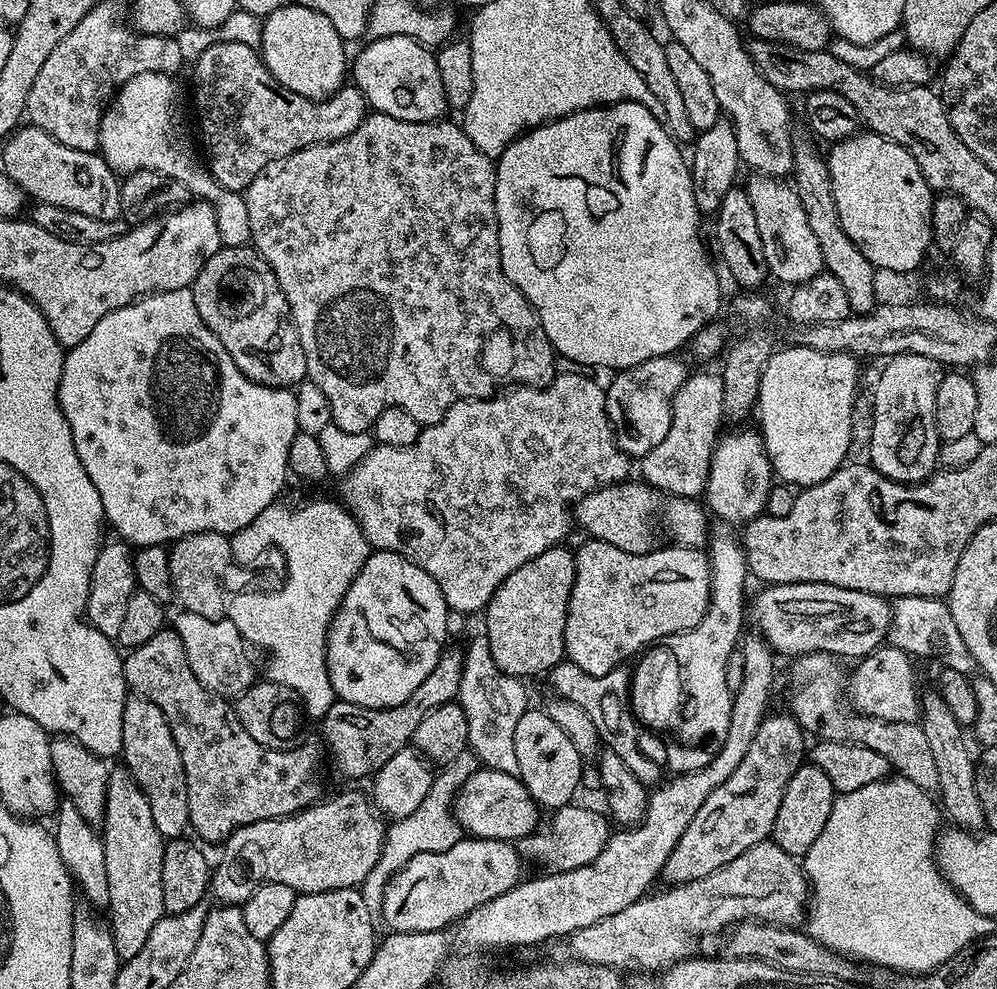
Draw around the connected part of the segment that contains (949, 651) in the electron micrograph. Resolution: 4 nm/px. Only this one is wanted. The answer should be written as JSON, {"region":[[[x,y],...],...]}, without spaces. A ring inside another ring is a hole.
{"region":[[[897,596],[891,601],[892,626],[888,630],[889,645],[907,652],[913,658],[919,656],[937,656],[943,667],[958,670],[965,674],[977,671],[974,654],[970,654],[970,646],[954,623],[954,614],[950,614],[947,603],[935,596]]]}

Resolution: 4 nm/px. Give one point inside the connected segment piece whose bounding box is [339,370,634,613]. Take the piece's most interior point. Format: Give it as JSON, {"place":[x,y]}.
{"place":[494,484]}

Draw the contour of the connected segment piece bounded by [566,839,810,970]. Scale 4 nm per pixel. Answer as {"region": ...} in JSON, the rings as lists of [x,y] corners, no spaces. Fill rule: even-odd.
{"region":[[[771,839],[760,844],[750,846],[746,854],[738,854],[734,862],[714,870],[714,874],[691,880],[688,884],[677,884],[667,889],[669,892],[660,892],[657,896],[645,895],[643,900],[626,906],[626,910],[618,910],[610,918],[602,918],[594,926],[586,926],[582,930],[573,932],[567,937],[567,955],[574,960],[582,960],[586,964],[597,964],[617,970],[636,968],[632,970],[663,970],[679,960],[695,957],[700,943],[707,936],[716,936],[720,931],[731,929],[741,922],[763,922],[777,926],[796,926],[805,919],[806,909],[810,904],[810,885],[804,874],[801,861],[797,857],[786,854]]]}

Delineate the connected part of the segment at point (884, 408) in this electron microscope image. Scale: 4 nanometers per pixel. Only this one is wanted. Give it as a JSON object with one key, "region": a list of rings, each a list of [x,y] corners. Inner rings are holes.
{"region":[[[903,352],[891,357],[872,392],[872,437],[868,456],[873,468],[899,484],[918,484],[937,471],[941,439],[934,418],[934,398],[942,375],[939,360]]]}

